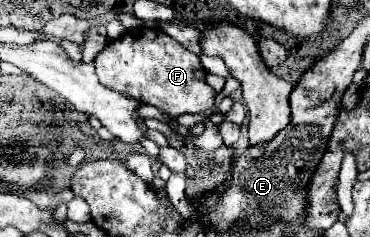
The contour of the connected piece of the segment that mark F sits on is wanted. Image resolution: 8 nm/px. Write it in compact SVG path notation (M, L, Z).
M137 27L125 31L119 39L107 43L95 57L95 67L101 85L171 115L203 113L215 105L217 91L205 83L205 71L199 57L161 29Z

